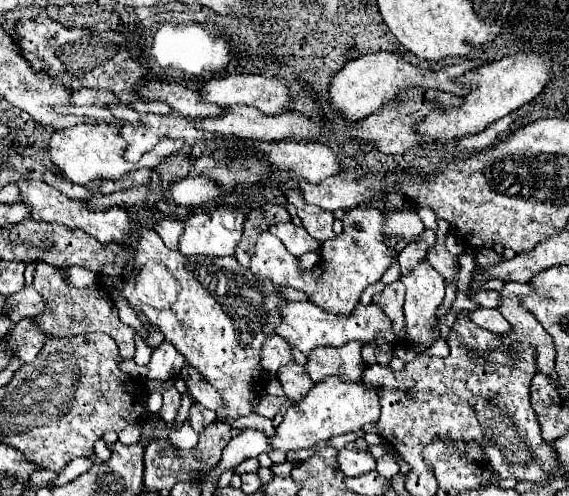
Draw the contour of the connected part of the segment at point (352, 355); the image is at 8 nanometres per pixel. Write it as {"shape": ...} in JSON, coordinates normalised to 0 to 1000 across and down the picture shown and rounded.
{"shape":[[[615,690],[601,702],[555,702],[545,710],[538,746],[552,770],[576,758],[615,758],[615,766],[636,762],[633,690]]]}

